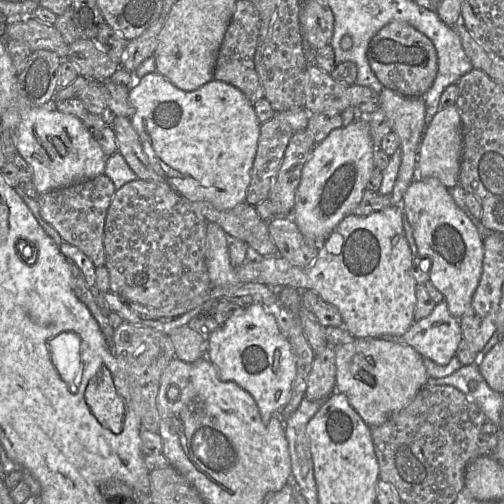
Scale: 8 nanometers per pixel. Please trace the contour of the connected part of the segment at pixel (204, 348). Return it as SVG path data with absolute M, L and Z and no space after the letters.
M190 327L174 329L169 337L173 343L175 356L185 362L195 362L208 352L208 341Z

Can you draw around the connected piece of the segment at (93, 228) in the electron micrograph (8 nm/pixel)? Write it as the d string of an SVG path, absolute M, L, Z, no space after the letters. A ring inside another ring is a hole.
M106 175L39 195L37 202L41 217L50 224L63 241L77 247L89 257L95 267L105 266L104 226L115 186Z

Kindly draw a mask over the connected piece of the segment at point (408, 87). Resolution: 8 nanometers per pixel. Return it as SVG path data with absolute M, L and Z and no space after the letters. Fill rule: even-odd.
M401 21L386 24L374 35L368 45L367 58L382 85L405 97L422 97L432 86L438 71L437 53L432 41Z

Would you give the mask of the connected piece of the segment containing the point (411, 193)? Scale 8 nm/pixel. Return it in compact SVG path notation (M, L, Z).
M436 178L414 179L403 200L418 253L430 262L430 281L443 294L450 314L460 319L468 310L482 275L483 238L454 202L450 190Z

